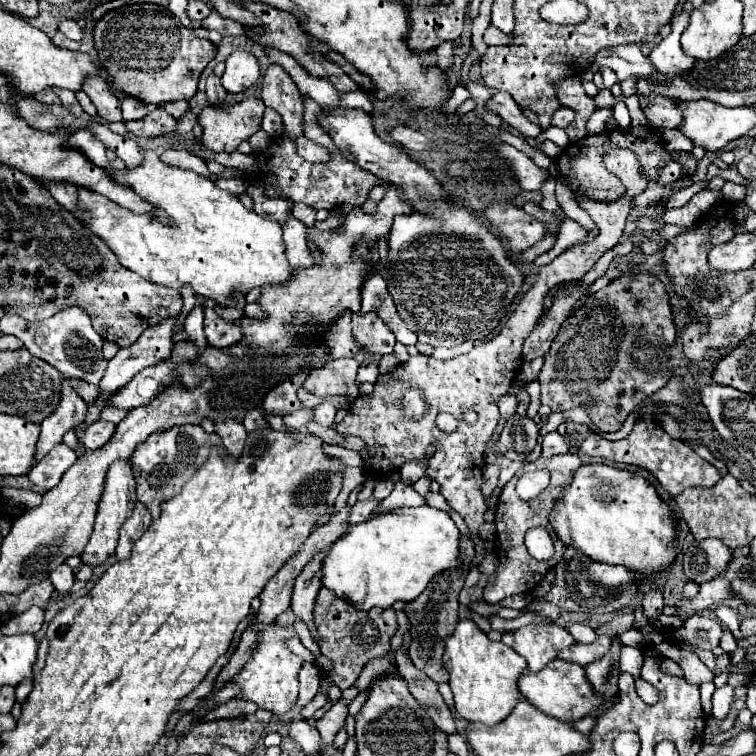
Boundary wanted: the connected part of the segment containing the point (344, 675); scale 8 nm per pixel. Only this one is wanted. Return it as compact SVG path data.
M325 588L319 590L315 600L315 622L319 630L321 654L333 662L333 670L327 672L327 676L341 690L351 688L355 684L363 666L371 658L379 658L389 652L389 640L397 632L397 618L393 608L371 608L369 612L355 610L347 600L337 598L331 590Z

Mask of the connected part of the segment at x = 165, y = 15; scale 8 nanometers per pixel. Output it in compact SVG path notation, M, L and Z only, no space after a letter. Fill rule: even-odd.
M129 4L107 12L101 20L95 22L93 42L99 54L99 62L107 70L109 86L113 90L123 90L125 94L147 104L189 100L197 92L197 82L203 68L213 60L217 52L209 40L197 38L191 28L181 26L179 18L169 8L157 4Z

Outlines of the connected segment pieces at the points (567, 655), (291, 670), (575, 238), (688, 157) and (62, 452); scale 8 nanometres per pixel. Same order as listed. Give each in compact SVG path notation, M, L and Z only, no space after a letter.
M601 634L597 636L595 642L591 644L581 644L581 642L575 642L563 650L559 650L559 658L561 660L567 660L567 662L575 662L579 666L587 666L599 658L603 658L603 654L607 654L611 650L611 636L607 634Z
M271 622L257 632L257 646L253 648L251 658L239 670L239 674L235 674L235 678L227 682L239 688L239 694L237 694L239 700L255 702L259 708L269 710L273 714L285 714L293 708L293 704L297 702L297 688L299 688L297 676L303 666L303 658L293 654L285 644L285 640L293 636L297 636L295 624L281 626L277 622Z
M559 210L559 212L553 212L553 216L559 220L559 226L561 226L561 230L559 230L559 236L555 234L555 238L557 238L557 242L555 242L555 246L549 250L549 252L545 252L545 254L541 254L541 256L537 256L535 260L533 260L533 268L541 268L541 266L545 266L545 264L549 264L555 256L559 256L563 250L567 250L569 246L575 246L575 244L579 244L579 242L583 242L587 236L589 236L589 232L579 224L579 222L575 222L575 220L571 220L571 218L567 218L565 220L565 216L563 216L563 212Z
M679 152L679 164L683 164L683 174L679 180L683 180L685 176L691 176L697 170L699 160L695 160L695 156L691 152Z
M59 442L59 446L53 446L51 452L31 468L29 480L37 486L53 488L61 482L61 476L75 464L75 460L75 450L65 442Z

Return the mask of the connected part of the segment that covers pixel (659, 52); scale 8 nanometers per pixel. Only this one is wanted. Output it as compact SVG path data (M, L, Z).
M683 12L683 18L675 20L671 34L667 38L663 38L661 44L657 44L651 50L649 60L651 60L651 64L655 64L655 68L659 72L675 76L675 74L687 72L695 64L695 58L683 54L681 44L679 44L679 36L687 28L687 22L689 22L689 16L687 16L687 12Z

